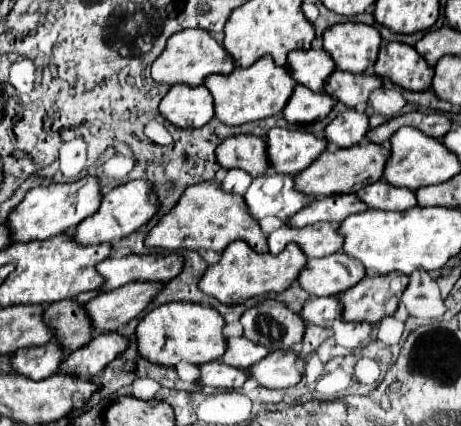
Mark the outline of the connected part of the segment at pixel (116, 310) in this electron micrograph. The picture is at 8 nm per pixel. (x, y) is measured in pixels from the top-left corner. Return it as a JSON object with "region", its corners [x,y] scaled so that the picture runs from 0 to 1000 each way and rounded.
{"region":[[[282,662],[252,681],[217,685],[187,714],[204,770],[221,779],[265,770],[312,732],[312,723],[334,704],[334,690],[343,690],[351,671],[351,662]]]}

